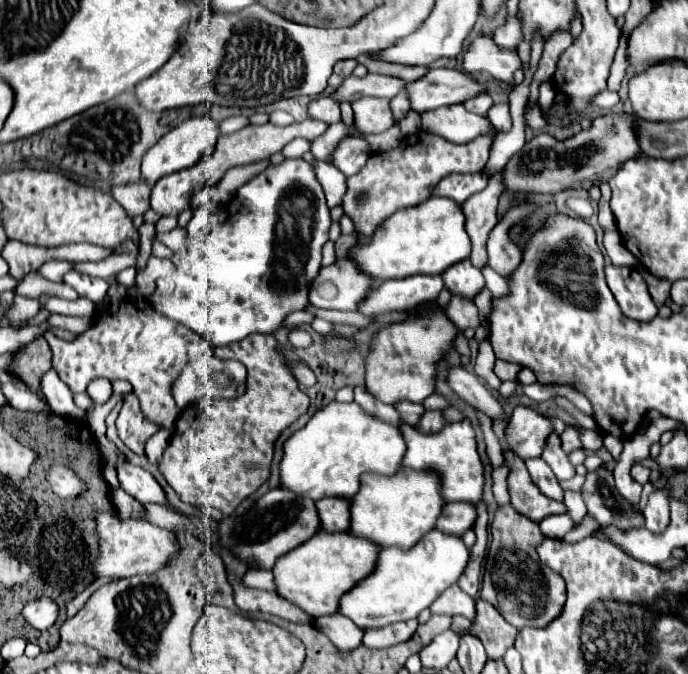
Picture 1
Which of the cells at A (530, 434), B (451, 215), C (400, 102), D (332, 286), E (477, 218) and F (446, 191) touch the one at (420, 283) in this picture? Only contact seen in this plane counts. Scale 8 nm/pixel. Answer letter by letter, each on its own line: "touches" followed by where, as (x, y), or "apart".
A: apart
B: touches (410, 276)
C: apart
D: touches (365, 296)
E: apart
F: apart

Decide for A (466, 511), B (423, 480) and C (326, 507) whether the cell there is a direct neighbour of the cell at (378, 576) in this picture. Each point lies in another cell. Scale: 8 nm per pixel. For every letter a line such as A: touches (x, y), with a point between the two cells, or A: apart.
A: touches (447, 534)
B: touches (411, 546)
C: apart

